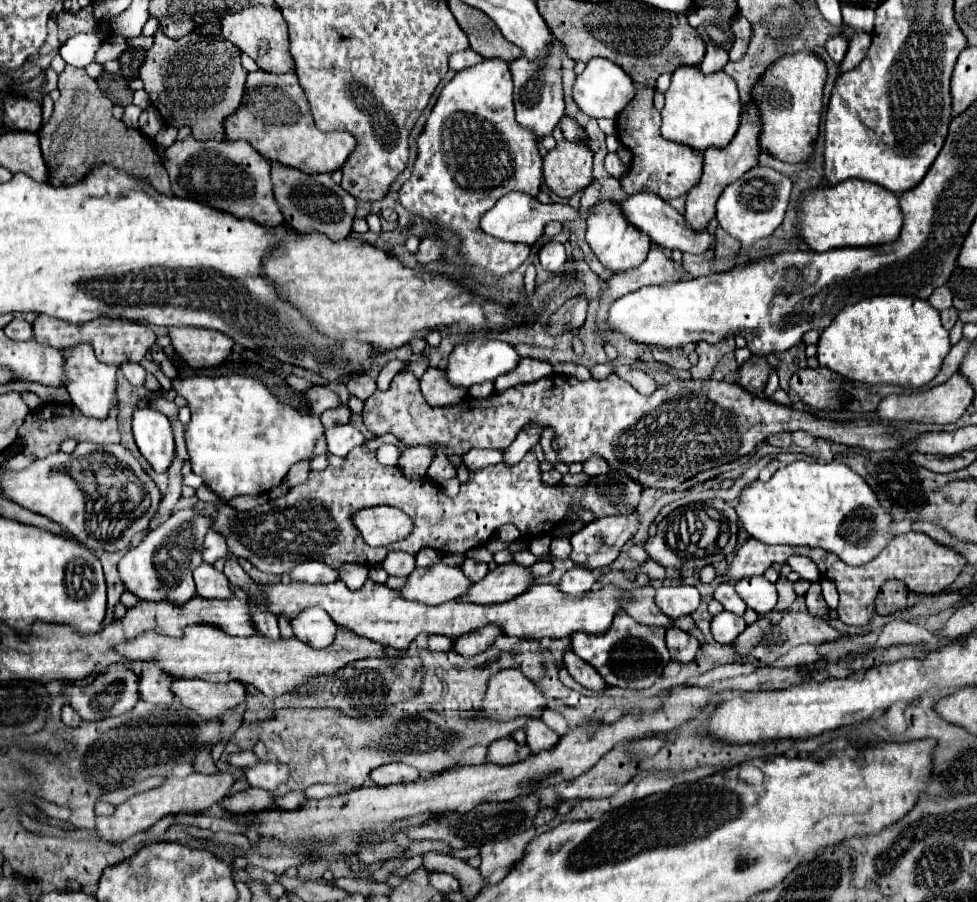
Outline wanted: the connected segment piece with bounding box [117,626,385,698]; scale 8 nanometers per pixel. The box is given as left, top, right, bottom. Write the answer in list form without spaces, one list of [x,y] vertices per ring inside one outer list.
[[[189,626],[183,638],[163,638],[161,634],[141,634],[131,642],[117,646],[119,654],[133,662],[153,662],[175,678],[201,678],[209,682],[239,680],[255,686],[269,698],[283,696],[307,684],[315,676],[331,676],[339,668],[361,660],[361,658],[385,658],[385,648],[373,640],[359,638],[339,628],[337,638],[331,646],[315,650],[297,638],[291,640],[269,640],[255,632],[249,638],[235,638],[215,626]]]

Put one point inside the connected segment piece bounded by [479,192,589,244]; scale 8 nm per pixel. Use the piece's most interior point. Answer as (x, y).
(517, 217)

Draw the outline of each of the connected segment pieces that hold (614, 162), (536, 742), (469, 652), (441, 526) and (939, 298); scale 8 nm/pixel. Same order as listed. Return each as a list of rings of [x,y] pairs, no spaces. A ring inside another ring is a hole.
[[[609,152],[605,156],[605,168],[613,178],[621,178],[621,174],[627,170],[627,166],[623,166],[623,162],[619,160],[619,156],[615,152]]]
[[[527,718],[525,732],[527,732],[527,744],[531,752],[553,748],[559,742],[559,736],[541,718]]]
[[[485,626],[485,628],[479,628],[479,630],[471,630],[469,634],[455,638],[453,650],[461,656],[475,656],[475,654],[487,650],[497,636],[499,636],[497,626]]]
[[[357,446],[345,456],[345,462],[339,468],[327,466],[321,472],[309,472],[307,482],[293,486],[287,494],[267,500],[253,510],[237,512],[221,502],[217,510],[209,504],[201,504],[201,512],[213,518],[213,530],[225,534],[227,546],[235,556],[247,558],[261,572],[285,576],[291,570],[291,562],[303,564],[323,560],[327,566],[335,568],[351,562],[375,566],[381,564],[391,550],[417,554],[423,546],[431,546],[441,554],[465,554],[471,548],[483,546],[493,532],[505,524],[515,524],[519,532],[529,538],[551,532],[563,522],[563,518],[567,518],[567,510],[573,500],[581,500],[581,504],[597,518],[629,514],[637,508],[641,492],[643,488],[637,482],[615,474],[615,470],[607,476],[593,478],[589,484],[579,488],[543,484],[539,462],[533,452],[527,452],[517,466],[501,462],[475,472],[461,486],[459,494],[449,498],[431,480],[405,478],[397,466],[381,466],[375,452],[367,452]],[[369,506],[395,506],[403,510],[413,520],[411,534],[401,542],[371,548],[353,526],[353,514]]]
[[[939,286],[939,288],[929,296],[929,304],[931,304],[933,308],[937,308],[939,312],[951,308],[951,290],[949,290],[947,286]]]

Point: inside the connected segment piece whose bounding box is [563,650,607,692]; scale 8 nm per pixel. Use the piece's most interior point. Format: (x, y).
(586, 675)

